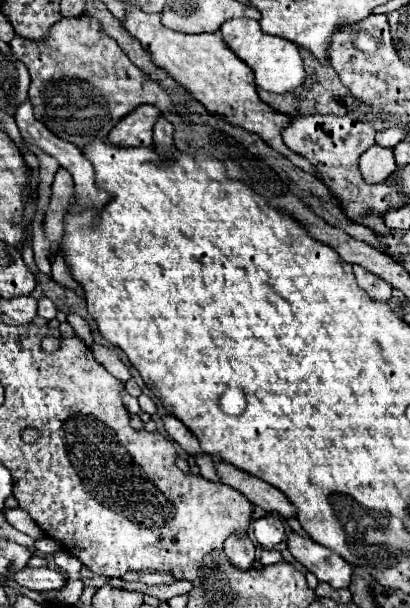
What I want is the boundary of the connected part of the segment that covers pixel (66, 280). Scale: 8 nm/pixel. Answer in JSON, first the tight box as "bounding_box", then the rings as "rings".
{"bounding_box":[52,250,80,292],"rings":[[[60,250],[54,254],[54,260],[52,260],[52,280],[56,284],[60,284],[62,288],[72,290],[72,292],[78,292],[80,290],[80,286],[74,282],[74,278],[68,272],[68,266],[64,264],[64,258],[60,256]]]}

